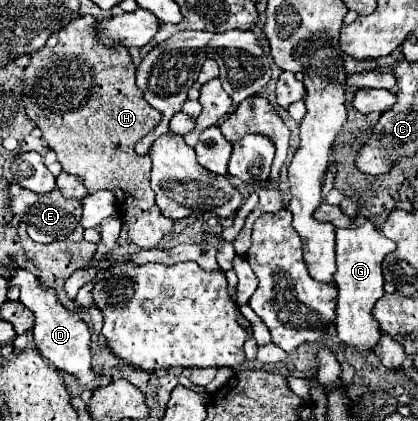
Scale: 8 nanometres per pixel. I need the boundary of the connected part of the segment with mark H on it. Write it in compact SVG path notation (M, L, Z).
M78 16L74 18L74 22L70 22L70 26L58 32L58 44L54 48L44 46L40 52L32 54L32 62L24 70L26 110L36 110L34 114L30 114L30 118L40 124L38 128L42 130L42 138L58 154L58 162L62 164L62 168L70 174L80 176L88 194L94 194L102 188L110 190L120 202L118 216L128 228L132 242L140 248L156 248L178 220L166 218L158 210L154 190L150 188L150 154L136 154L134 146L140 138L144 138L160 124L162 112L148 106L142 98L142 90L138 90L138 86L134 84L136 66L128 54L128 48L122 44L104 46L98 40L96 24L98 22L94 16Z

